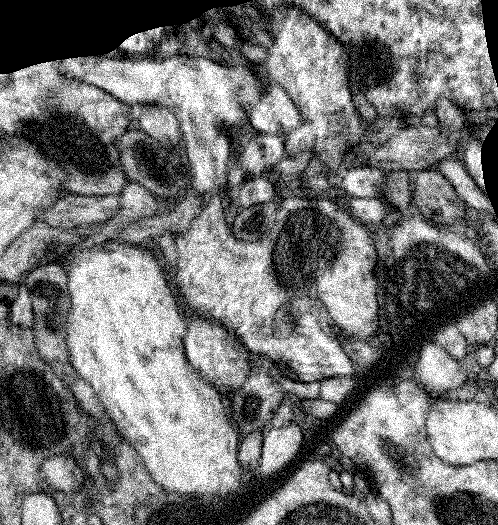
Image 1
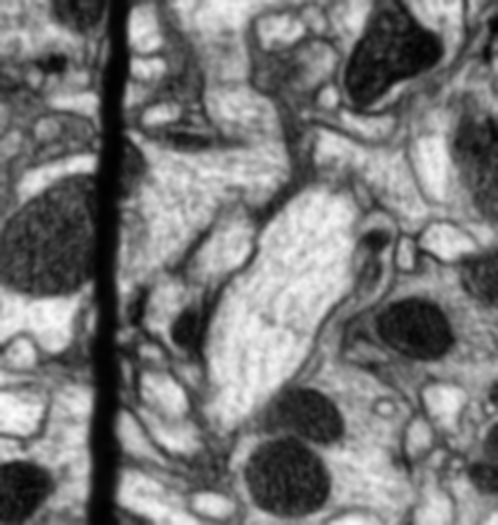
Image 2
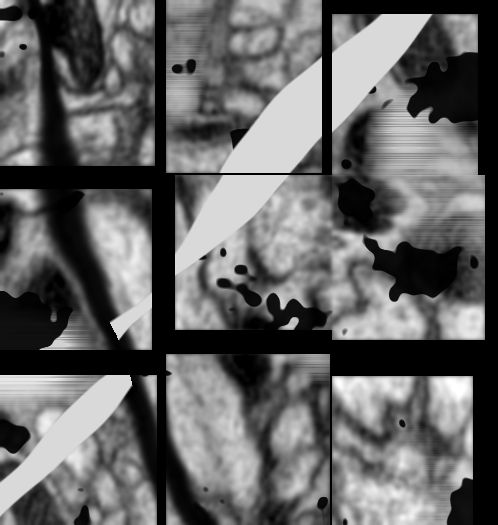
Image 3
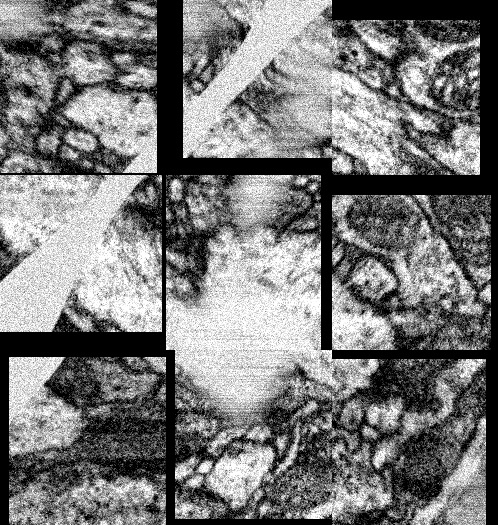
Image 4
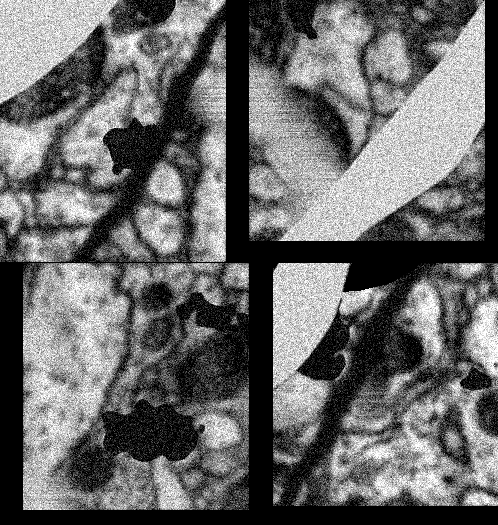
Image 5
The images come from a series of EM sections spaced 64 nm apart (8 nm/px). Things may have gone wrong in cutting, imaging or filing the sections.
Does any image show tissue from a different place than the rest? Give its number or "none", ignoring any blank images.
4

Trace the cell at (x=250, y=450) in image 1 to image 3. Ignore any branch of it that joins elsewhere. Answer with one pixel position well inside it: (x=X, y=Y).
(x=260, y=415)

